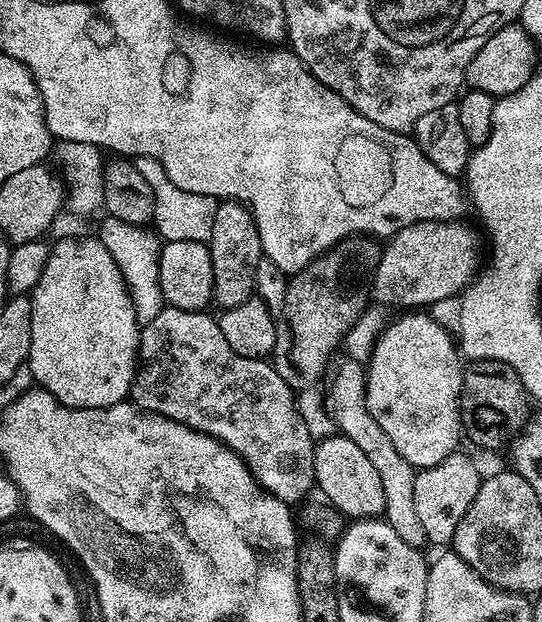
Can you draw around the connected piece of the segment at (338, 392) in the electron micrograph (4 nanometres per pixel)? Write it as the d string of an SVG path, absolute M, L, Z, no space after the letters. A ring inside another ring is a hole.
M349 354L336 355L333 360L333 367L329 372L329 379L326 381L327 392L323 396L323 409L327 412L327 417L331 419L332 425L337 429L338 435L349 438L357 445L367 457L369 462L373 462L373 467L381 478L381 487L385 489L385 510L383 516L393 530L397 530L397 535L405 538L409 546L422 549L427 544L425 529L417 515L417 509L413 503L413 482L417 469L401 454L397 454L397 446L389 442L389 434L377 426L377 418L369 414L367 405L367 378L365 368L360 361L352 359Z

